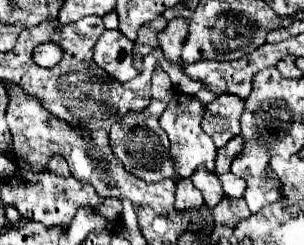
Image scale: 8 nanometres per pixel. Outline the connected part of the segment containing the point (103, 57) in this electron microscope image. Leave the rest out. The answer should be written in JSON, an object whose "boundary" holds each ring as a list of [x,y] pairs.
{"boundary":[[[119,29],[105,31],[95,49],[93,49],[93,61],[111,77],[117,81],[131,81],[139,75],[139,71],[133,67],[133,41],[127,39]]]}

